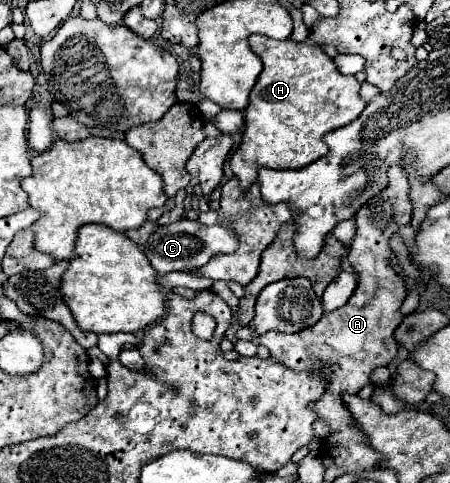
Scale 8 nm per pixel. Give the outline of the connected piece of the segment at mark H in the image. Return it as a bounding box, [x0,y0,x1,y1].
[230,35,366,189]

